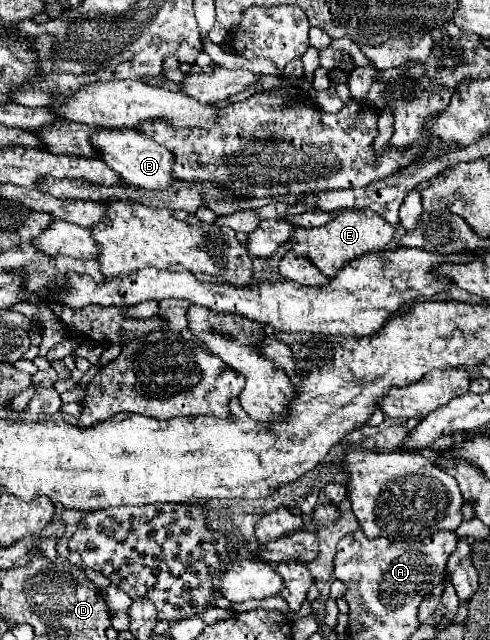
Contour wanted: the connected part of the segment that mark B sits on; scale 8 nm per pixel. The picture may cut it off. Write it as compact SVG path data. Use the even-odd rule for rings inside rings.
M99 128L97 134L91 136L91 144L101 152L101 160L111 166L125 182L139 186L143 190L175 190L177 178L171 176L175 158L171 152L141 134L133 128Z

